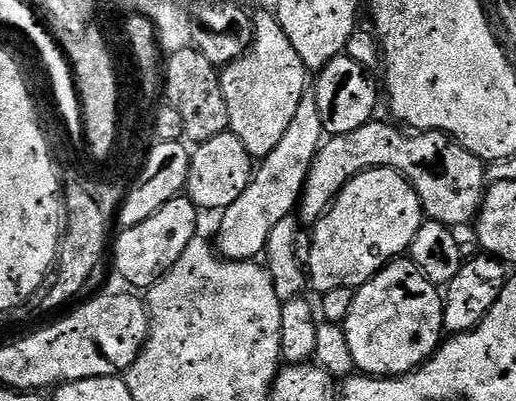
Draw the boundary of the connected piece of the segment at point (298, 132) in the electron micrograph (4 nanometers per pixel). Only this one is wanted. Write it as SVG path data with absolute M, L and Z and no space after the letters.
M313 90L304 92L301 106L297 106L297 114L289 130L281 137L281 142L273 150L273 154L262 157L254 169L251 185L233 202L233 206L223 209L219 224L219 240L217 251L224 260L250 260L262 257L267 251L269 234L273 226L281 222L281 218L292 215L298 209L299 198L309 178L311 163L319 149L325 143L323 124L319 121L317 110L317 94Z

